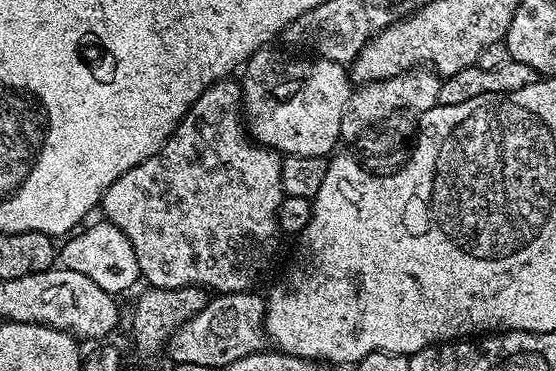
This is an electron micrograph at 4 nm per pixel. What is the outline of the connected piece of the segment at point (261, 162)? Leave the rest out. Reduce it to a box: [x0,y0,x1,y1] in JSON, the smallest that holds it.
[99,79,283,294]

